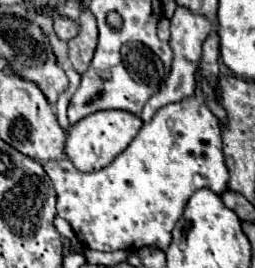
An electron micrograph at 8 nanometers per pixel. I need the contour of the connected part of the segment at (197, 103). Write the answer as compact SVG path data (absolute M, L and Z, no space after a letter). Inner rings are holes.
M213 29L203 43L203 55L197 65L195 95L191 95L191 99L183 99L183 103L169 103L167 107L161 107L155 113L155 117L141 127L137 137L111 165L91 173L75 169L75 165L67 157L59 161L47 161L43 165L45 173L49 175L57 191L57 213L71 223L81 245L97 251L115 251L115 249L135 251L141 247L157 247L165 251L171 243L171 231L175 221L183 215L187 199L197 189L209 187L219 195L227 191L229 171L225 167L221 151L221 125L219 119L213 115L213 111L207 107L207 99L203 93L203 83L207 83L213 91L213 97L219 99L221 91L217 79L219 79L219 35L215 35Z

